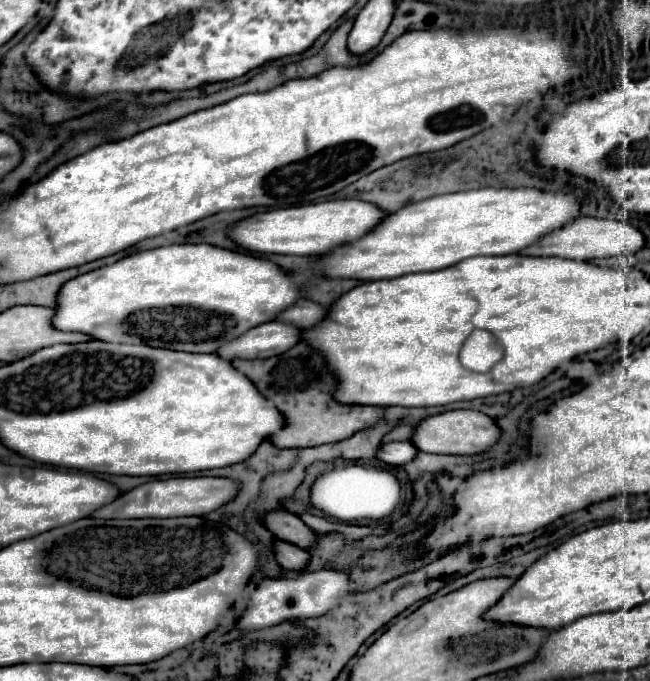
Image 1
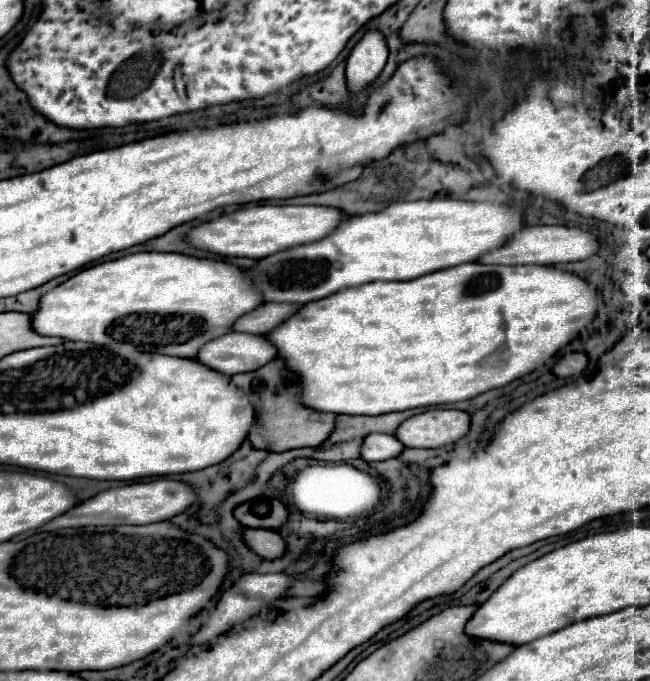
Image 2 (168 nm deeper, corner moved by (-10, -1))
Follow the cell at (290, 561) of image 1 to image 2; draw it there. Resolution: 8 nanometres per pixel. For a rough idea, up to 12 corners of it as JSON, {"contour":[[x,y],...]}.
{"contour":[[244,529],[244,541],[264,559],[286,555],[286,541],[268,529]]}

